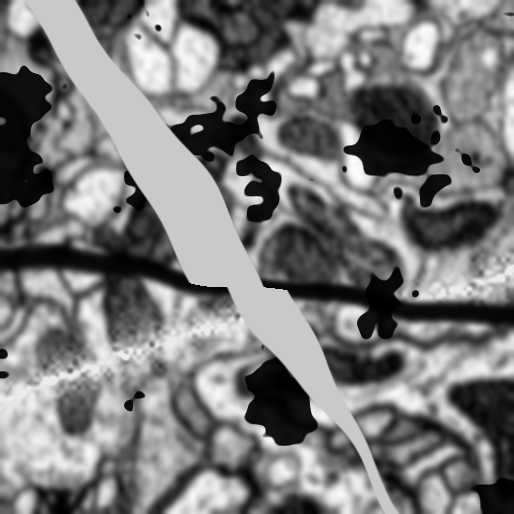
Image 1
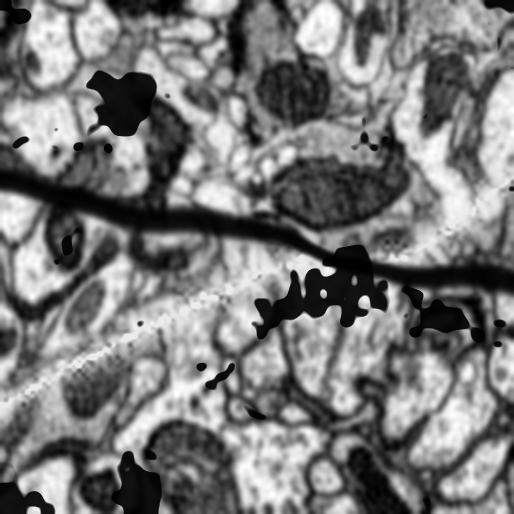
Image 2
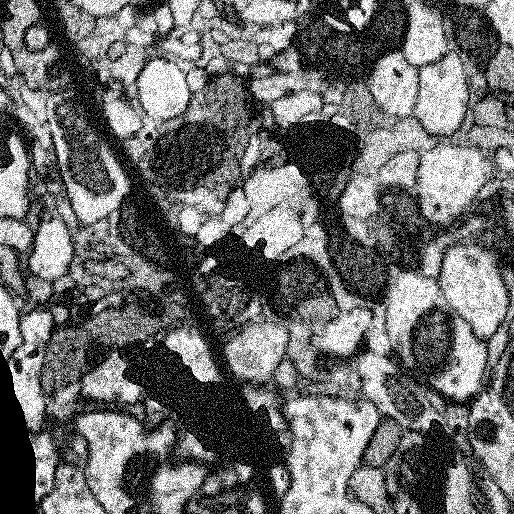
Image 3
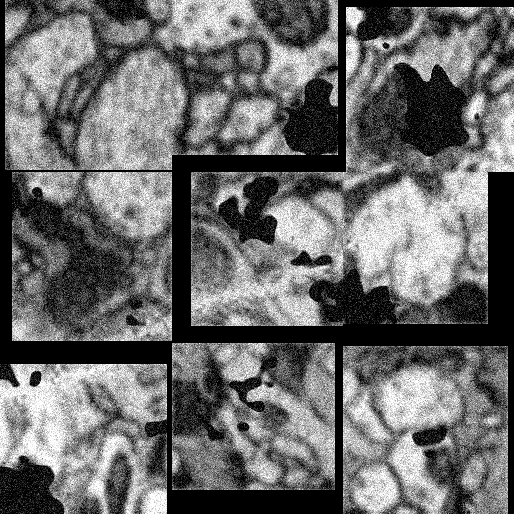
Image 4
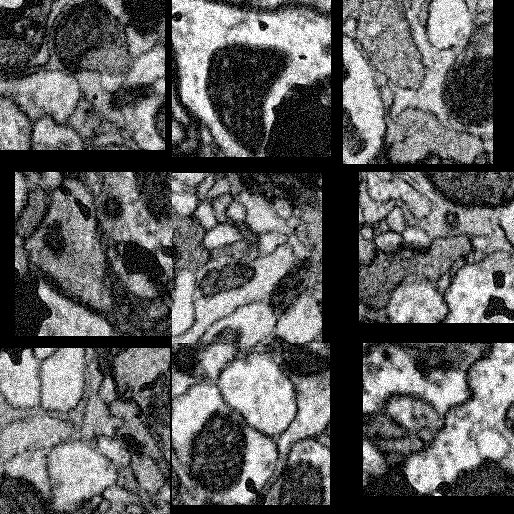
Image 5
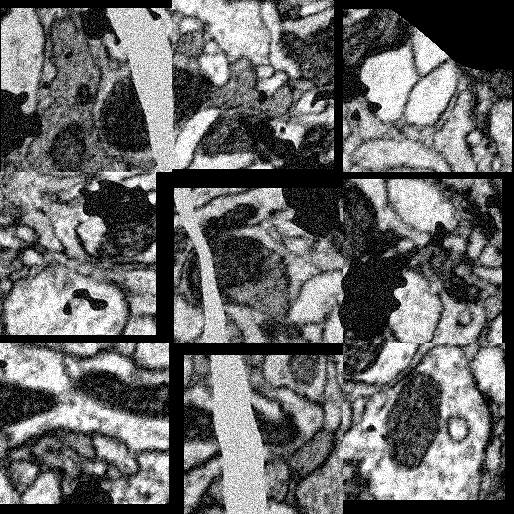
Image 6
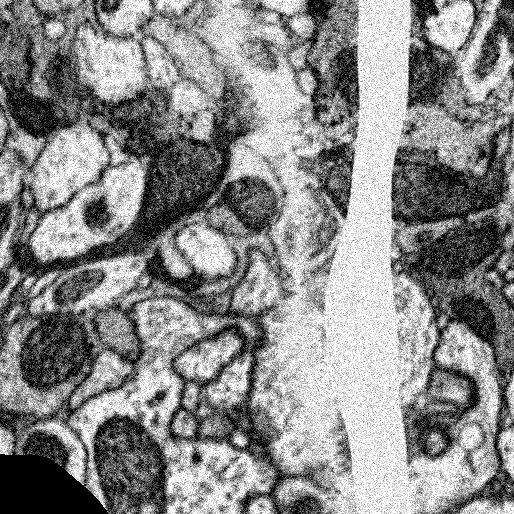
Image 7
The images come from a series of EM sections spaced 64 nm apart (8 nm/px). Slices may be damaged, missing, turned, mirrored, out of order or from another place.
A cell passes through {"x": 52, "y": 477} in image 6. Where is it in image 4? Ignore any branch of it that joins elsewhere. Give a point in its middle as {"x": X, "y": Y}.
{"x": 157, "y": 4}

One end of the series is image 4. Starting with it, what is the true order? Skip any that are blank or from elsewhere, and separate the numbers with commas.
4, 7, 2, 3, 5, 1, 6

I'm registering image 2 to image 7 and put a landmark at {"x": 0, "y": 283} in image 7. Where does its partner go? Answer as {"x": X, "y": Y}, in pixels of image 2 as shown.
{"x": 3, "y": 342}

